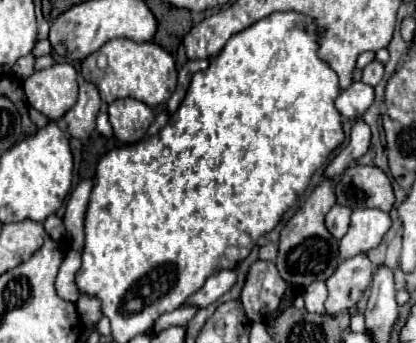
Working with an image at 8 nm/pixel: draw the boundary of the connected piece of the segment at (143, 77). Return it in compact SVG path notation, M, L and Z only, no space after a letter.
M112 39L106 45L102 45L100 53L104 53L108 57L108 67L98 69L96 67L98 53L94 53L82 61L82 75L86 77L86 81L96 83L102 101L110 103L110 101L122 99L122 97L132 97L150 107L156 107L156 105L166 103L170 99L170 95L174 93L174 89L176 89L174 57L170 53L166 53L160 45L134 43L130 39Z

